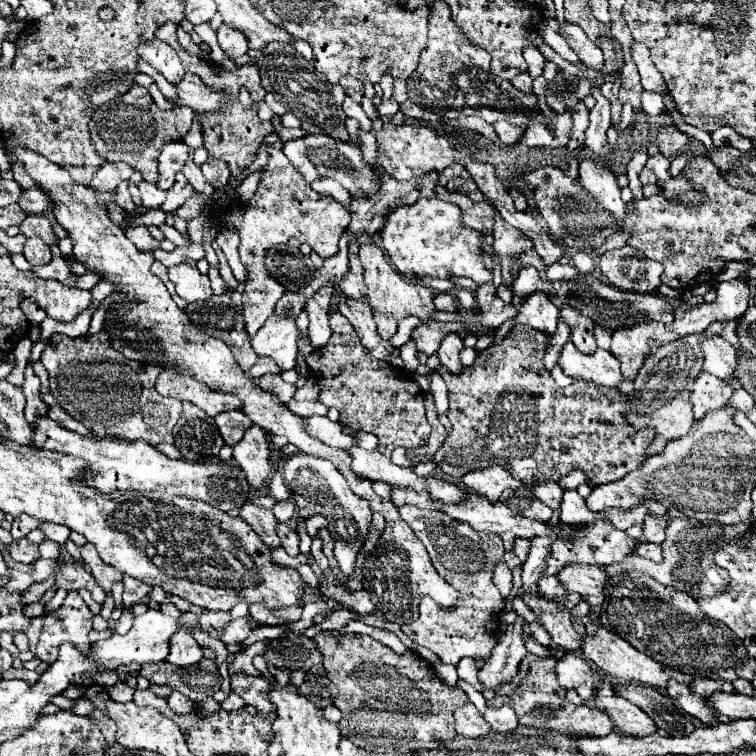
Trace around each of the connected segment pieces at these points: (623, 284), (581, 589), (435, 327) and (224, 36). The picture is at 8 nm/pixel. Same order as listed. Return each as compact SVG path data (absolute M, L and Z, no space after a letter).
M631 246L605 252L599 258L599 268L611 286L637 294L655 292L661 284L663 272L659 262L647 258L641 250Z
M566 566L561 570L559 582L569 592L579 592L583 600L587 600L591 606L601 606L603 602L603 586L605 586L605 572L599 566Z
M431 322L431 324L421 324L413 330L411 338L417 344L417 350L437 350L441 340L447 334L461 334L461 338L467 336L467 328L463 322Z
M225 24L219 26L217 40L219 40L219 46L223 48L227 58L239 58L249 50L249 44L247 44L243 32L241 30L233 30L231 26L225 26Z

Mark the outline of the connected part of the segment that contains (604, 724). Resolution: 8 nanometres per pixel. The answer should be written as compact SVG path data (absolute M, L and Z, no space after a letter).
M565 702L565 706L551 718L551 720L539 720L539 718L521 718L519 724L523 726L539 726L549 728L561 734L589 734L589 736L607 736L613 730L613 722L603 714L601 710L593 706L575 706Z

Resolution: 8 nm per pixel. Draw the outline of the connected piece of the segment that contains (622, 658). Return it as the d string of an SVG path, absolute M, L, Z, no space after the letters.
M603 626L597 630L595 636L585 636L585 642L583 642L581 650L583 650L583 654L593 664L597 664L607 674L615 676L619 682L637 682L637 684L655 686L655 688L667 688L669 680L677 680L677 682L685 682L685 684L691 684L693 682L691 676L687 676L687 674L683 674L679 670L673 670L673 668L667 668L667 666L655 662L653 658L649 658L647 654L641 654L639 650L635 650L633 646L629 646L629 642L625 642L617 634L605 630Z

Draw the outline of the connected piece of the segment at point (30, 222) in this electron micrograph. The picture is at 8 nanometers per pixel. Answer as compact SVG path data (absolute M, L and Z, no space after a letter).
M27 216L19 228L23 236L41 236L47 244L53 244L57 240L51 228L51 220L45 216Z

